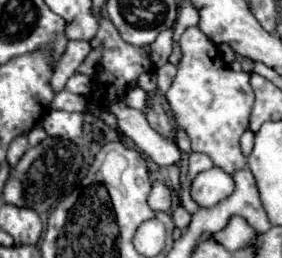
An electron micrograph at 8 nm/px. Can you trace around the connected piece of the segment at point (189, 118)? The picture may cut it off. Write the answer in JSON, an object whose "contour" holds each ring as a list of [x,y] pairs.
{"contour":[[[188,27],[180,37],[182,57],[178,61],[178,73],[172,87],[166,91],[168,105],[188,133],[192,151],[206,155],[234,155],[234,165],[216,165],[226,173],[236,173],[246,167],[246,159],[240,151],[240,135],[248,127],[250,111],[254,105],[254,91],[250,87],[250,73],[236,73],[224,61],[218,47],[198,29]]]}

